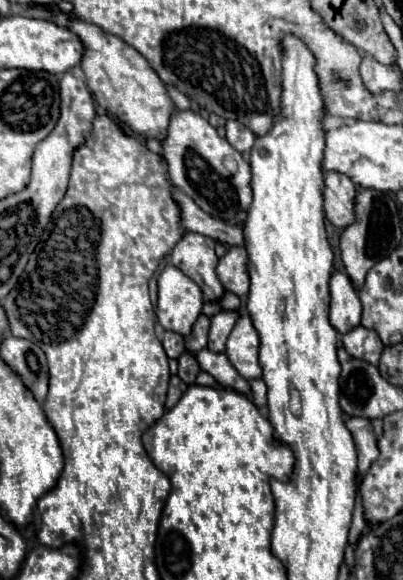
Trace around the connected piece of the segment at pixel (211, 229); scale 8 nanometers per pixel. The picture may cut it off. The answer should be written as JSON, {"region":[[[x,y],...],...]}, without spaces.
{"region":[[[173,187],[173,199],[181,209],[181,227],[187,231],[195,231],[207,237],[213,237],[215,241],[227,243],[227,245],[243,245],[243,231],[237,225],[227,225],[225,221],[213,219],[211,215],[203,213],[191,197],[187,197],[183,191]]]}

